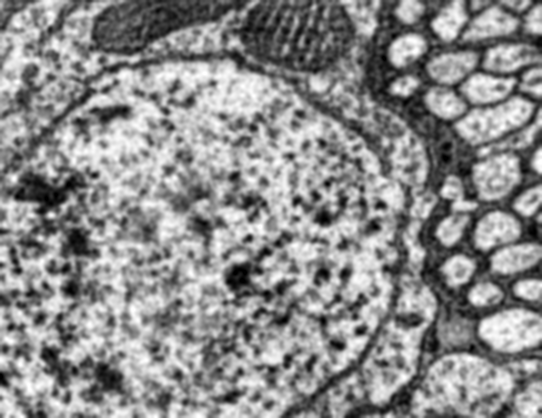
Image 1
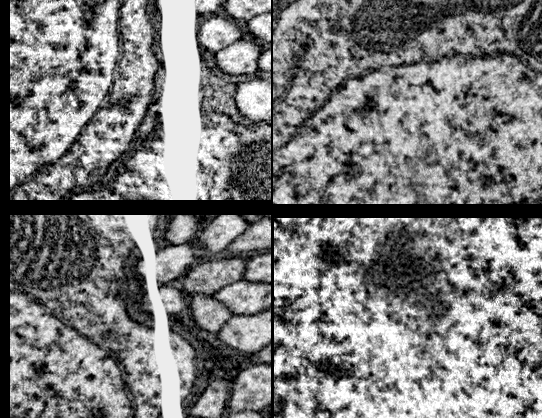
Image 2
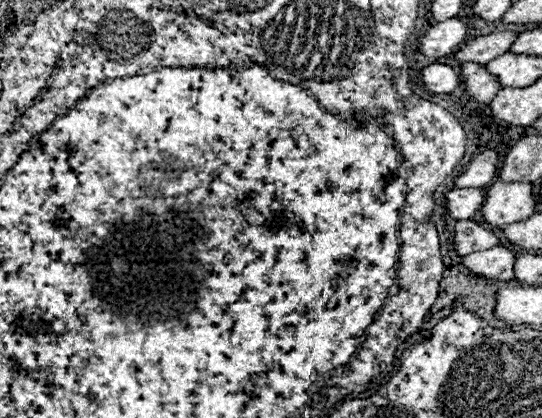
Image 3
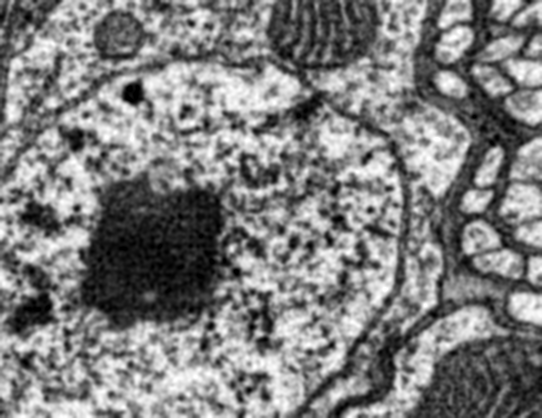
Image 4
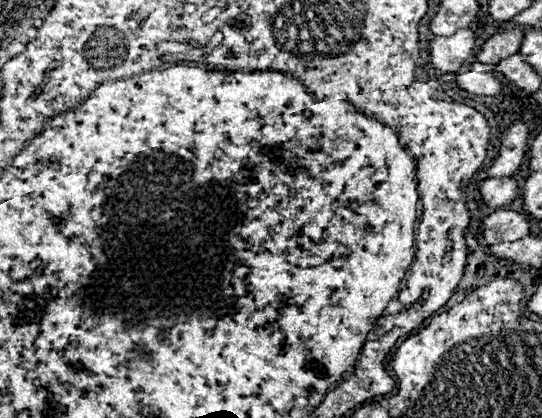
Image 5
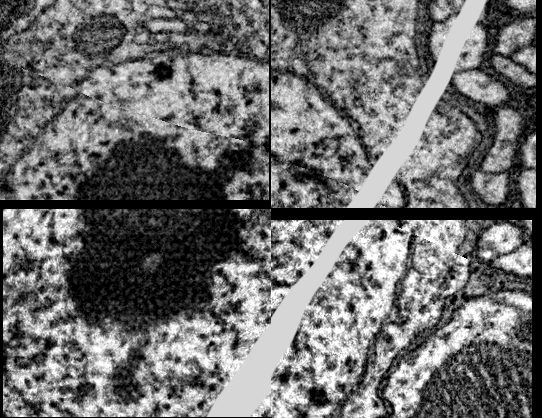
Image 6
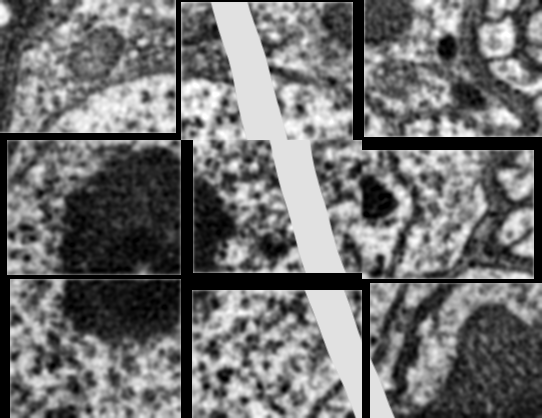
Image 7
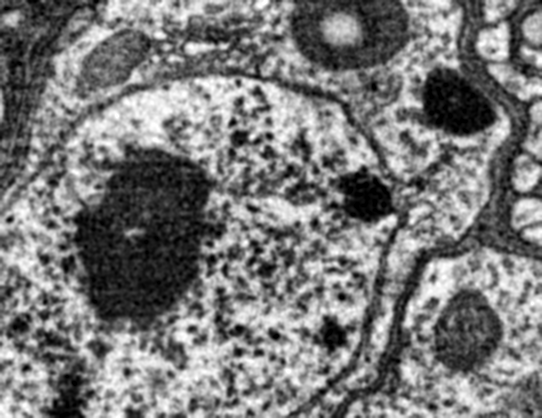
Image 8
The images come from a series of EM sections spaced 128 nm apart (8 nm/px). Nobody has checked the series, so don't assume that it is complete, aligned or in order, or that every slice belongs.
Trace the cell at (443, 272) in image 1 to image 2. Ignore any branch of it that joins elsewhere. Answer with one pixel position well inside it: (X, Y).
(217, 33)

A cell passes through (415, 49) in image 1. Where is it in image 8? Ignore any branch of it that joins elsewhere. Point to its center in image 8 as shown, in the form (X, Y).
(494, 44)

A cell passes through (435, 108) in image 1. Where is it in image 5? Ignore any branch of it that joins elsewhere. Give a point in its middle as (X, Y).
(521, 75)

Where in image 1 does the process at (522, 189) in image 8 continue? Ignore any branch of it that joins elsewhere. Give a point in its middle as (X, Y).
(450, 233)

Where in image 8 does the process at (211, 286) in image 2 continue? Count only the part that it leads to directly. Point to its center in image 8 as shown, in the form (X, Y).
(539, 25)

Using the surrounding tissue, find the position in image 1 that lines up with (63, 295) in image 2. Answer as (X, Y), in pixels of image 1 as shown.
(325, 76)

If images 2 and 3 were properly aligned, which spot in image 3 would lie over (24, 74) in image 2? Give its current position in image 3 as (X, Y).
(300, 297)

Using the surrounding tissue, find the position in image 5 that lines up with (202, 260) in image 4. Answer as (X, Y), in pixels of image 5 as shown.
(213, 256)

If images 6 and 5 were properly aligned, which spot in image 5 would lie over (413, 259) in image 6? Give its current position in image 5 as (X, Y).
(417, 236)

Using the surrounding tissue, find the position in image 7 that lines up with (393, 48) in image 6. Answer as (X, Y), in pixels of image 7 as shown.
(430, 49)

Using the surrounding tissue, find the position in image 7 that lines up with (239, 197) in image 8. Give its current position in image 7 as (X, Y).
(237, 196)

